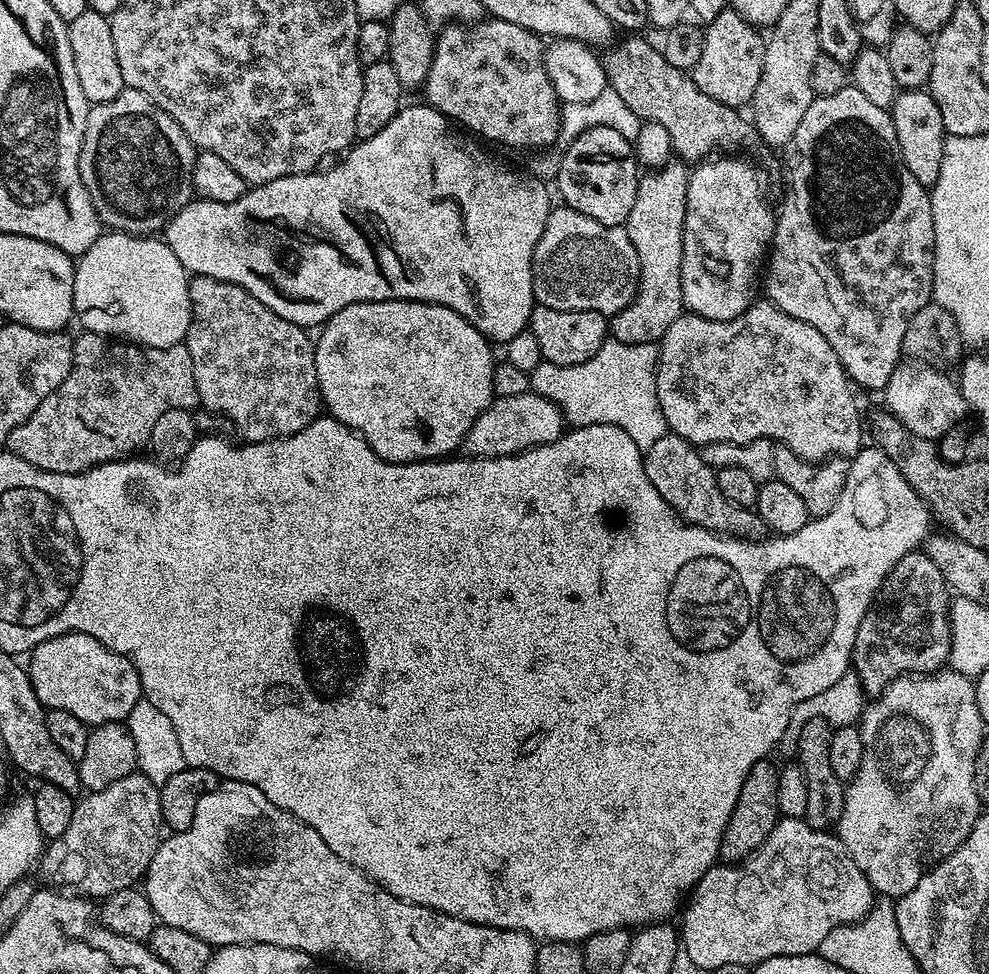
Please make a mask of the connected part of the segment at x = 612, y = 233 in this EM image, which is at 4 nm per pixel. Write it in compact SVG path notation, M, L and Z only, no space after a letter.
M567 206L553 207L548 214L548 220L542 230L542 238L538 238L538 246L532 255L532 299L536 304L550 306L553 310L590 310L602 314L605 318L611 318L616 312L621 312L634 297L636 287L640 281L640 267L638 266L638 254L628 237L627 227L602 226L602 222L594 222L594 218L586 218L586 214L578 214L578 210Z

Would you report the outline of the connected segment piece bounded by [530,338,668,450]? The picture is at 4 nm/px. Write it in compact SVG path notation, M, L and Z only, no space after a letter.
M609 338L604 341L604 344L598 350L598 354L594 354L594 358L590 358L578 366L554 366L547 362L540 363L530 374L530 388L531 391L537 392L539 396L545 396L550 402L557 404L560 408L560 413L569 425L581 428L582 426L590 426L591 424L613 424L622 430L626 430L626 434L630 434L630 438L634 438L634 442L639 448L647 450L650 446L654 446L654 442L658 442L658 438L662 438L668 432L668 423L658 406L658 394L656 393L657 355L658 348L656 344L623 344L622 342Z

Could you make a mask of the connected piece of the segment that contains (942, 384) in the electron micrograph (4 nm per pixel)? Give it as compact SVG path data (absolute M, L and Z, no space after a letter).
M915 362L901 363L894 374L890 374L890 382L882 389L882 396L888 403L885 404L887 411L897 416L907 428L914 430L914 434L939 441L947 437L951 433L948 431L970 412L970 404L961 385L953 377L952 380L943 371L926 368Z

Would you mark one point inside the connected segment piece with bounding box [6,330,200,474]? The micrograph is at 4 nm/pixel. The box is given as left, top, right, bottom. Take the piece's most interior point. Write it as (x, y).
(106, 409)

